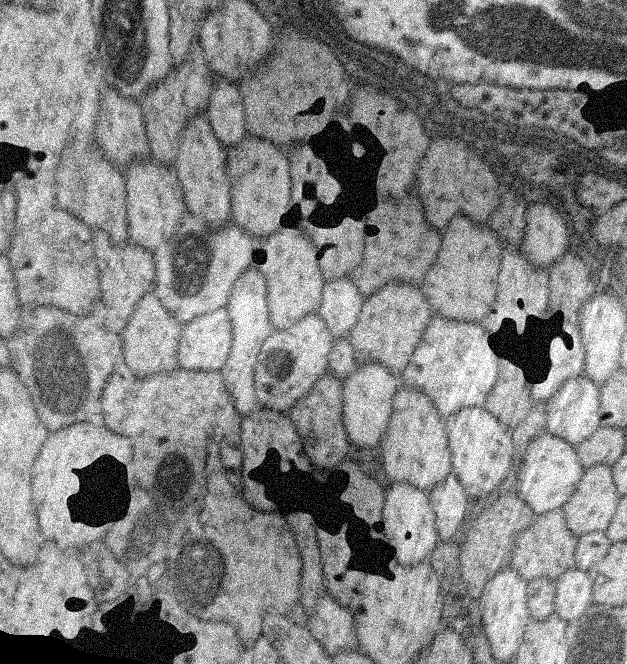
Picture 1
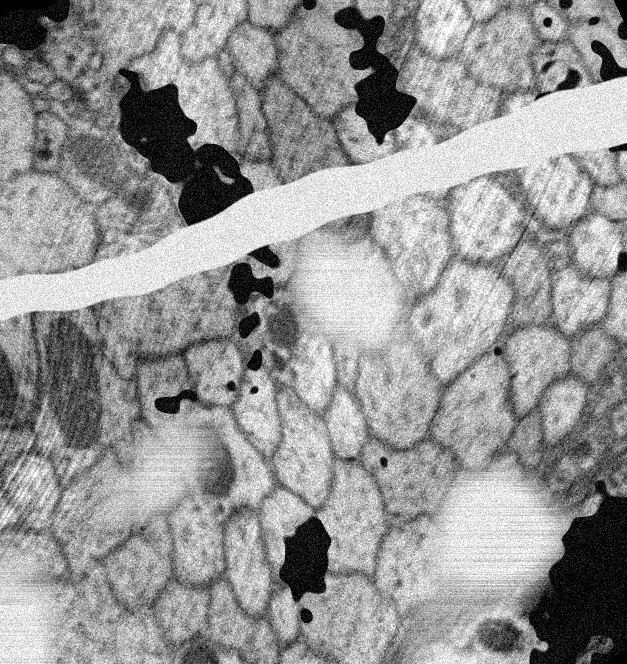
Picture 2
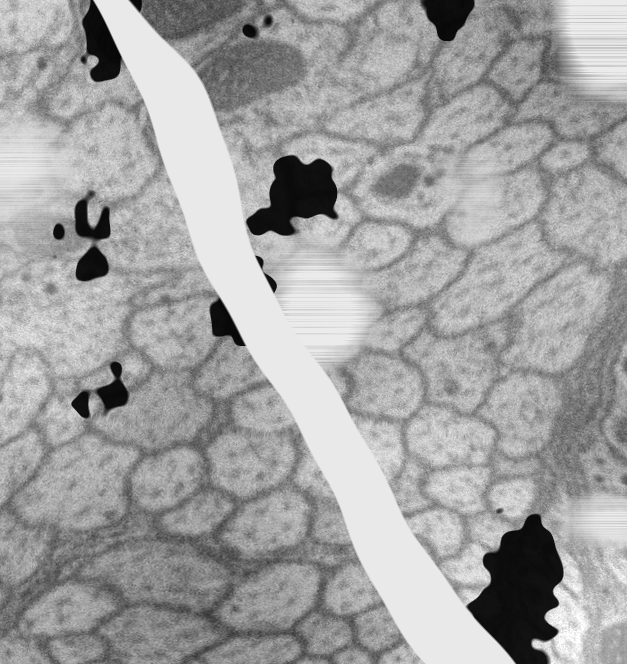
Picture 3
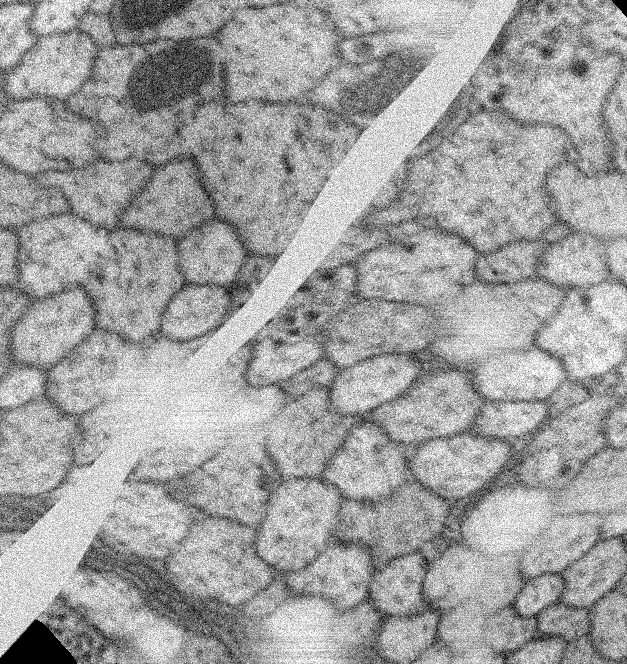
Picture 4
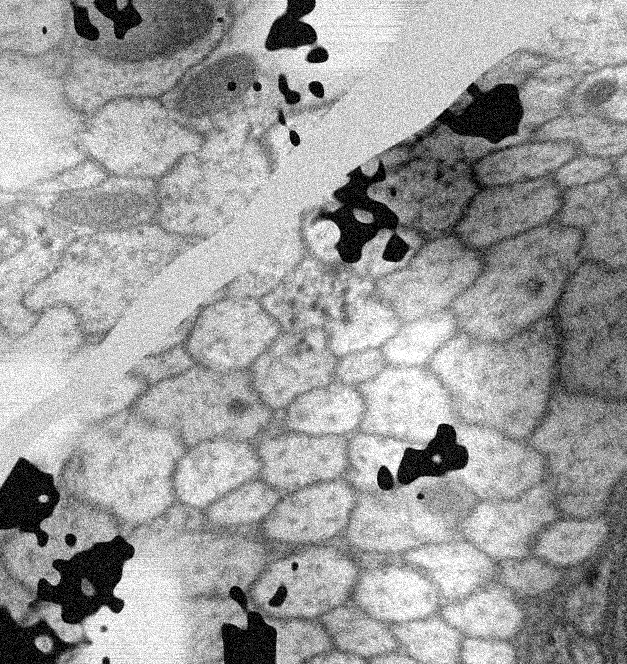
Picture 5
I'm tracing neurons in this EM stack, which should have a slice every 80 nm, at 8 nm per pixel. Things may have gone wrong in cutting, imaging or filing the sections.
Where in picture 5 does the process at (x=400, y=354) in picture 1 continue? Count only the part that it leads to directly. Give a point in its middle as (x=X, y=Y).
(x=407, y=404)

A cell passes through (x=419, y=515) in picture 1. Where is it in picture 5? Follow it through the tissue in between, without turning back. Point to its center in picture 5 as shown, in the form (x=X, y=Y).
(x=215, y=467)

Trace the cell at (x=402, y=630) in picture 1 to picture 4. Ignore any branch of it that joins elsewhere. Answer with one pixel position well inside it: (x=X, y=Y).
(x=593, y=331)

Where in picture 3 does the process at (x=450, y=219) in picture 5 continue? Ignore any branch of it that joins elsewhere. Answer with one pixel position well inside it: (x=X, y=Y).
(x=394, y=187)

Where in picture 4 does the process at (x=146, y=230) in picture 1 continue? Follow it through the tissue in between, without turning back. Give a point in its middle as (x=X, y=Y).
(x=61, y=248)

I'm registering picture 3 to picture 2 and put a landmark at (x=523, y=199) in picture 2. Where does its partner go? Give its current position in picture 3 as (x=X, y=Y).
(x=258, y=573)

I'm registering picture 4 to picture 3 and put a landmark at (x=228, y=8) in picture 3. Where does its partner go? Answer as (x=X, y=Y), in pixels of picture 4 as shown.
(x=146, y=16)

